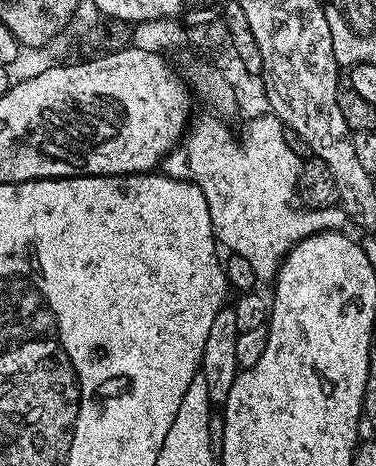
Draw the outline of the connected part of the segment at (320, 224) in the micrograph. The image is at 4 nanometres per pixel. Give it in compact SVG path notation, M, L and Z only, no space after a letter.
M274 114L266 115L248 122L247 129L239 136L239 144L231 137L230 130L222 125L224 123L220 119L196 119L185 139L168 152L161 165L162 175L188 180L201 186L201 194L205 194L205 202L209 202L209 218L216 241L224 249L227 247L228 253L248 260L253 266L256 281L259 282L274 281L275 275L279 273L279 265L295 244L318 232L338 232L346 229L349 224L343 208L308 208L300 203L297 189L301 156L291 149L290 142L286 140L289 132L283 121Z

